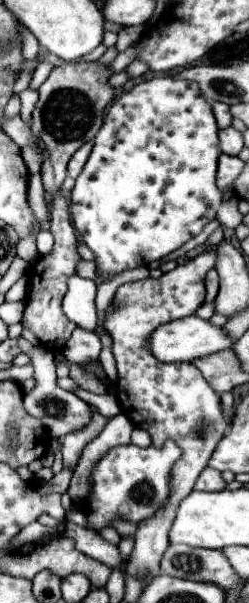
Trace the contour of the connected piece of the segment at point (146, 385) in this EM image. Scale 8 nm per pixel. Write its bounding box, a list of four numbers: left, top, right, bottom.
[104,251,228,585]

